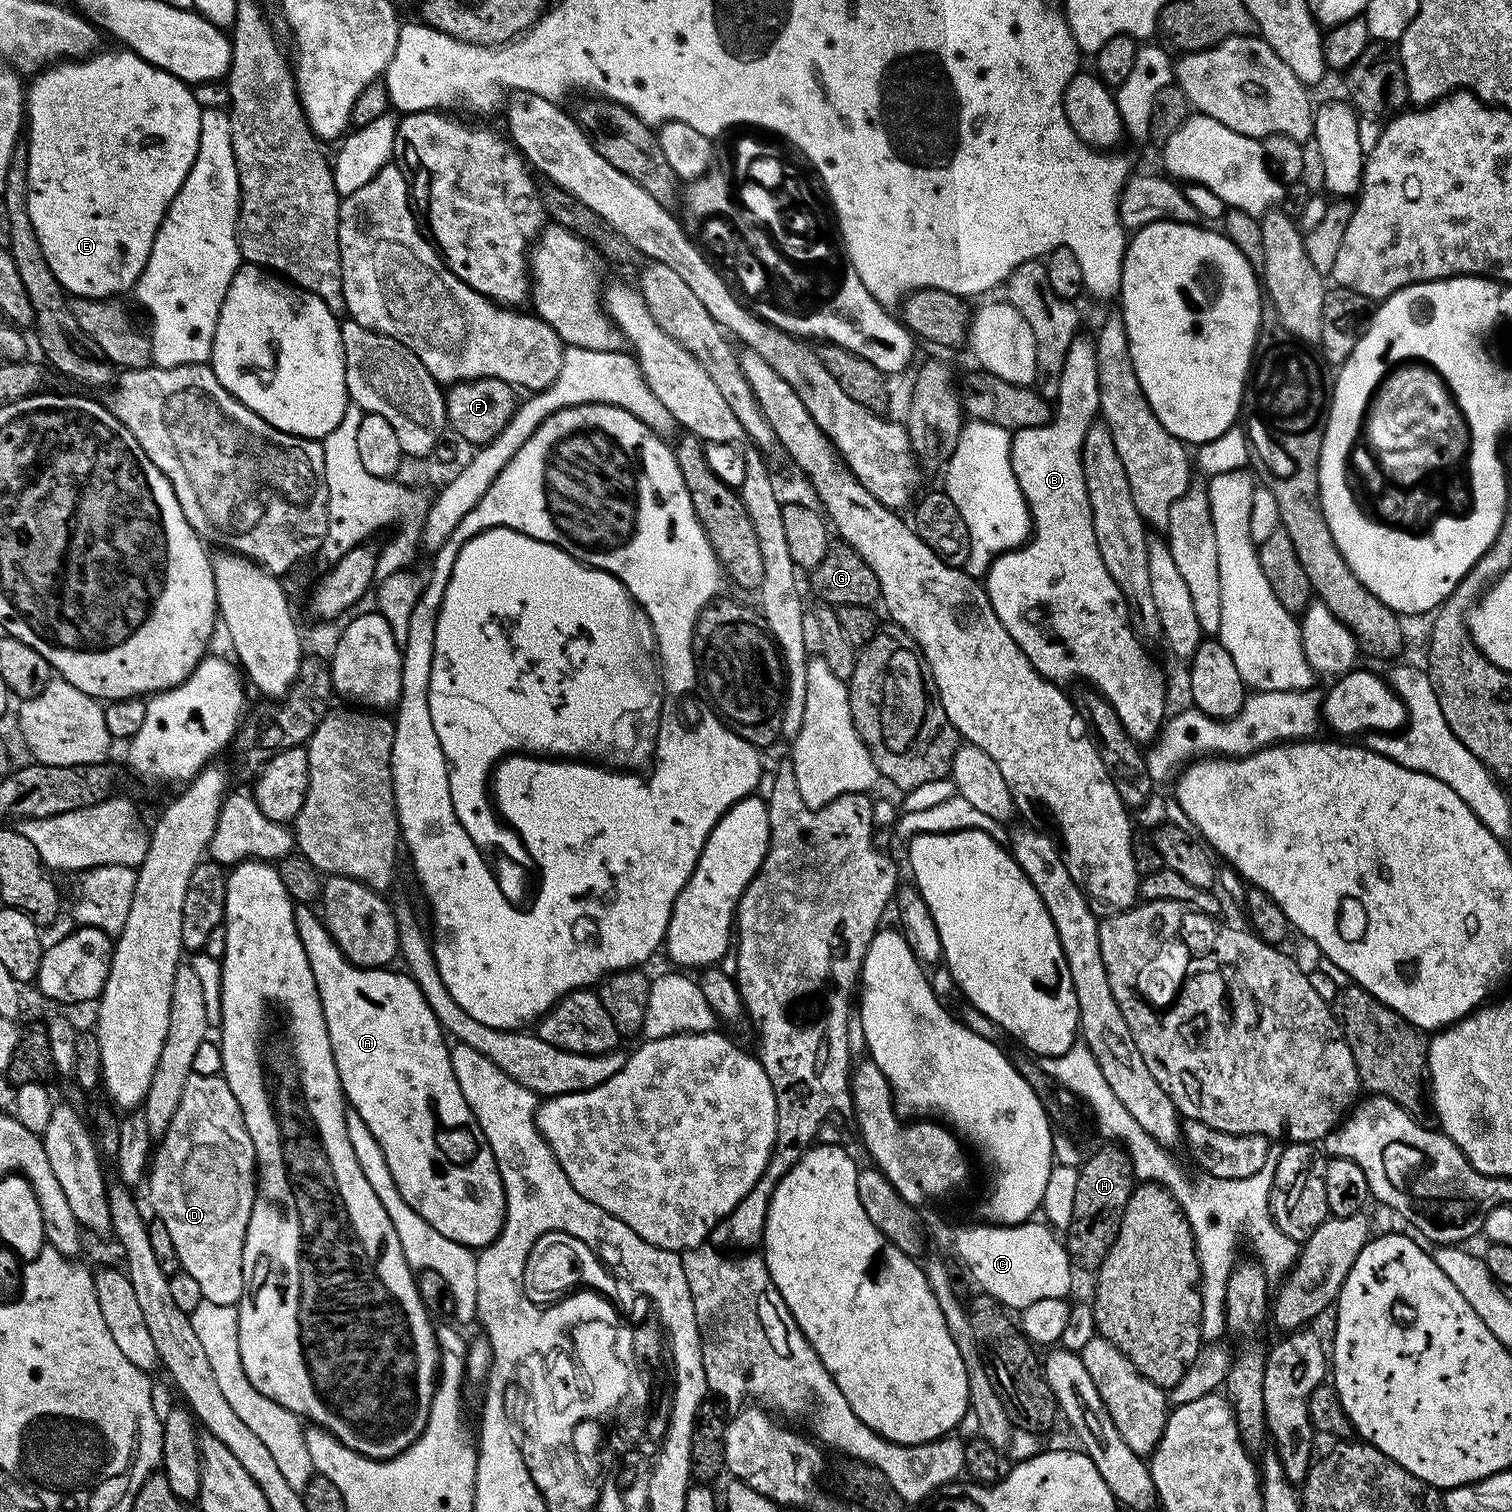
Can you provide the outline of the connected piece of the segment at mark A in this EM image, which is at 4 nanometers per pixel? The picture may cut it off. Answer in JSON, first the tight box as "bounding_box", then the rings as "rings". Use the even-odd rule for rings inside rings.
{"bounding_box":[295,906,507,1250],"rings":[[[308,906],[295,909],[296,929],[318,986],[326,1030],[330,1034],[330,1050],[338,1066],[345,1101],[370,1126],[370,1134],[374,1134],[378,1146],[382,1146],[382,1154],[386,1154],[386,1166],[390,1166],[398,1194],[402,1194],[421,1220],[430,1222],[438,1234],[473,1250],[493,1244],[502,1230],[507,1209],[502,1178],[490,1142],[486,1142],[486,1134],[482,1134],[466,1098],[462,1098],[458,1078],[454,1078],[450,1044],[438,1018],[434,1018],[434,1010],[430,1010],[411,976],[388,972],[387,967],[359,968],[350,963],[324,927],[323,919],[311,910]]]}

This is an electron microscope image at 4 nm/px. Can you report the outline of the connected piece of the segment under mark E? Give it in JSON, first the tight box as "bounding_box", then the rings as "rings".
{"bounding_box":[26,50,202,300],"rings":[[[127,50],[116,51],[120,52],[101,51],[99,54],[89,55],[83,62],[57,62],[35,73],[31,77],[32,85],[29,83],[26,88],[30,222],[38,234],[42,254],[46,254],[46,262],[50,262],[50,270],[54,270],[54,278],[58,278],[65,293],[95,300],[120,298],[123,292],[131,293],[135,289],[138,278],[150,258],[154,238],[166,218],[170,202],[174,202],[174,194],[178,194],[178,190],[182,190],[182,182],[186,182],[186,174],[190,174],[190,166],[194,166],[194,158],[198,154],[198,134],[200,133],[202,111],[198,102],[194,102],[191,87],[183,80],[174,78],[166,70],[155,68],[153,64],[146,62],[138,54]]]}

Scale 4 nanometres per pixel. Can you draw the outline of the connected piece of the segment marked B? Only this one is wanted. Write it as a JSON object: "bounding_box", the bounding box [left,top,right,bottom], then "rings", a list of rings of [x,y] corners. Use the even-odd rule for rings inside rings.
{"bounding_box":[983,334,1166,746],"rings":[[[1084,334],[1077,335],[1076,341],[1066,352],[1066,366],[1062,366],[1062,382],[1058,386],[1058,394],[1054,401],[1054,415],[1048,423],[1033,428],[1020,428],[1012,433],[1012,445],[1010,446],[1010,466],[1014,470],[1014,478],[1018,478],[1018,486],[1028,503],[1028,512],[1032,516],[1032,530],[1030,539],[1021,544],[1018,548],[1012,548],[1009,552],[1003,552],[997,556],[988,566],[986,579],[983,581],[985,592],[988,594],[990,606],[994,606],[994,614],[1002,626],[1014,638],[1014,642],[1026,654],[1026,658],[1047,678],[1061,686],[1067,685],[1067,680],[1089,680],[1091,687],[1099,692],[1105,700],[1110,702],[1110,706],[1118,714],[1126,734],[1135,740],[1137,745],[1144,746],[1157,739],[1158,733],[1166,719],[1164,713],[1164,676],[1160,673],[1160,668],[1152,664],[1148,657],[1145,645],[1139,636],[1132,631],[1132,626],[1128,622],[1128,604],[1124,601],[1124,595],[1118,590],[1114,578],[1110,578],[1110,570],[1106,570],[1106,562],[1102,562],[1102,554],[1098,550],[1098,538],[1094,538],[1094,518],[1090,510],[1090,498],[1086,490],[1086,478],[1082,474],[1082,442],[1086,438],[1086,430],[1094,423],[1097,423],[1100,416],[1100,395],[1098,394],[1098,358],[1096,357],[1096,341],[1084,337]]]}

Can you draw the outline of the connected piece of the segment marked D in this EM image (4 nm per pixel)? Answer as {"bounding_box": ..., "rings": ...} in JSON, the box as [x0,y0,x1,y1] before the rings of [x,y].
{"bounding_box":[147,1073,256,1306],"rings":[[[192,1073],[186,1090],[182,1090],[182,1102],[178,1102],[178,1110],[174,1110],[174,1118],[170,1118],[168,1128],[151,1153],[147,1184],[155,1219],[164,1223],[174,1241],[181,1269],[195,1278],[205,1300],[218,1306],[239,1305],[244,1293],[242,1250],[256,1197],[256,1151],[254,1142],[250,1142],[250,1130],[246,1130],[238,1098],[234,1098],[223,1075]]]}

